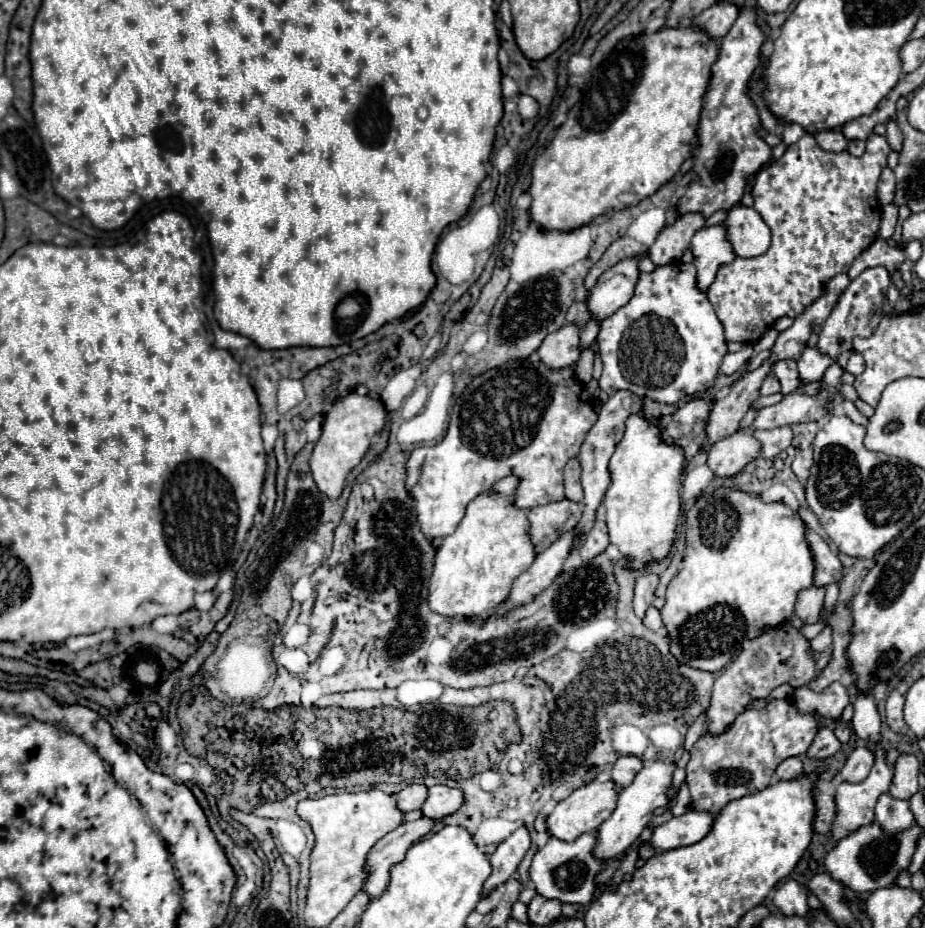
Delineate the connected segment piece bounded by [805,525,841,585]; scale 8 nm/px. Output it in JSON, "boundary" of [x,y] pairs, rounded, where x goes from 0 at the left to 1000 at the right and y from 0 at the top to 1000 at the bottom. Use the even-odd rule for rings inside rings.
{"boundary":[[[875,566],[870,570],[870,579],[881,607],[881,628],[896,630],[901,626],[909,626],[909,605],[905,596],[896,589],[896,585],[883,577]]]}

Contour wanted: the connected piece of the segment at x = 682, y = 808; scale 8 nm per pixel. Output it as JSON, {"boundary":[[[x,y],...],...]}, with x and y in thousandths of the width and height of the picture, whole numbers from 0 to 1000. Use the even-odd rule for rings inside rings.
{"boundary":[[[738,842],[736,848],[734,848],[734,855],[732,855],[732,861],[730,861],[730,865],[725,867],[725,876],[728,876],[728,878],[738,878],[741,874],[745,874],[745,848],[743,848],[743,844]]]}

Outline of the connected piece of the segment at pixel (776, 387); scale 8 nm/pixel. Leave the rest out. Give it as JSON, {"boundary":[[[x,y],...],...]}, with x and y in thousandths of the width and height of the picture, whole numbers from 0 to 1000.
{"boundary":[[[829,404],[827,411],[823,413],[823,419],[821,419],[823,426],[834,426],[834,423],[842,423],[842,421],[844,421],[844,415],[836,404]]]}

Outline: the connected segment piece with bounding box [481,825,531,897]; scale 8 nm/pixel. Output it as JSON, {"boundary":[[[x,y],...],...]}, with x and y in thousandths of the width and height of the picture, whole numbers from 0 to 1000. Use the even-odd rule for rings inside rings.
{"boundary":[[[563,889],[550,904],[546,904],[537,915],[535,919],[531,921],[529,930],[533,934],[533,941],[531,945],[524,949],[522,954],[522,960],[520,960],[520,967],[526,967],[529,962],[533,962],[539,954],[544,954],[559,936],[559,932],[563,930],[563,926],[568,923],[570,915],[574,911],[574,902],[572,902],[572,895]]]}

